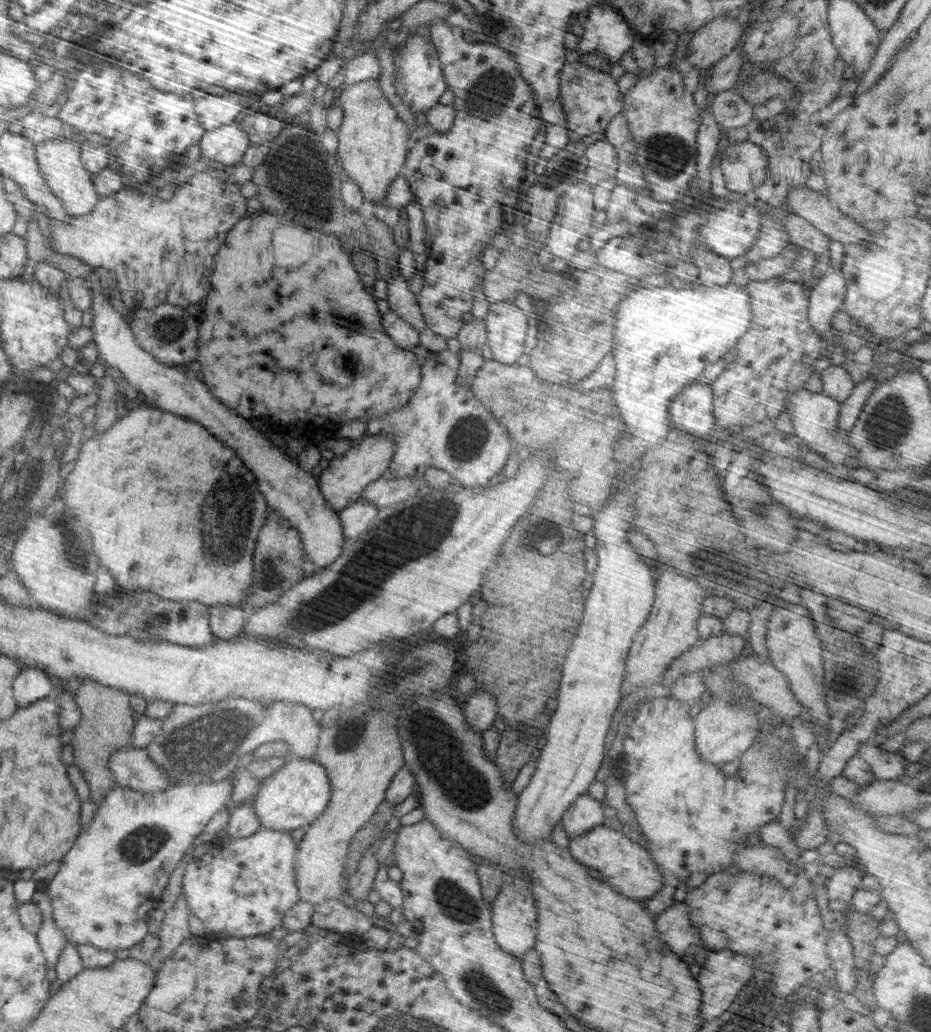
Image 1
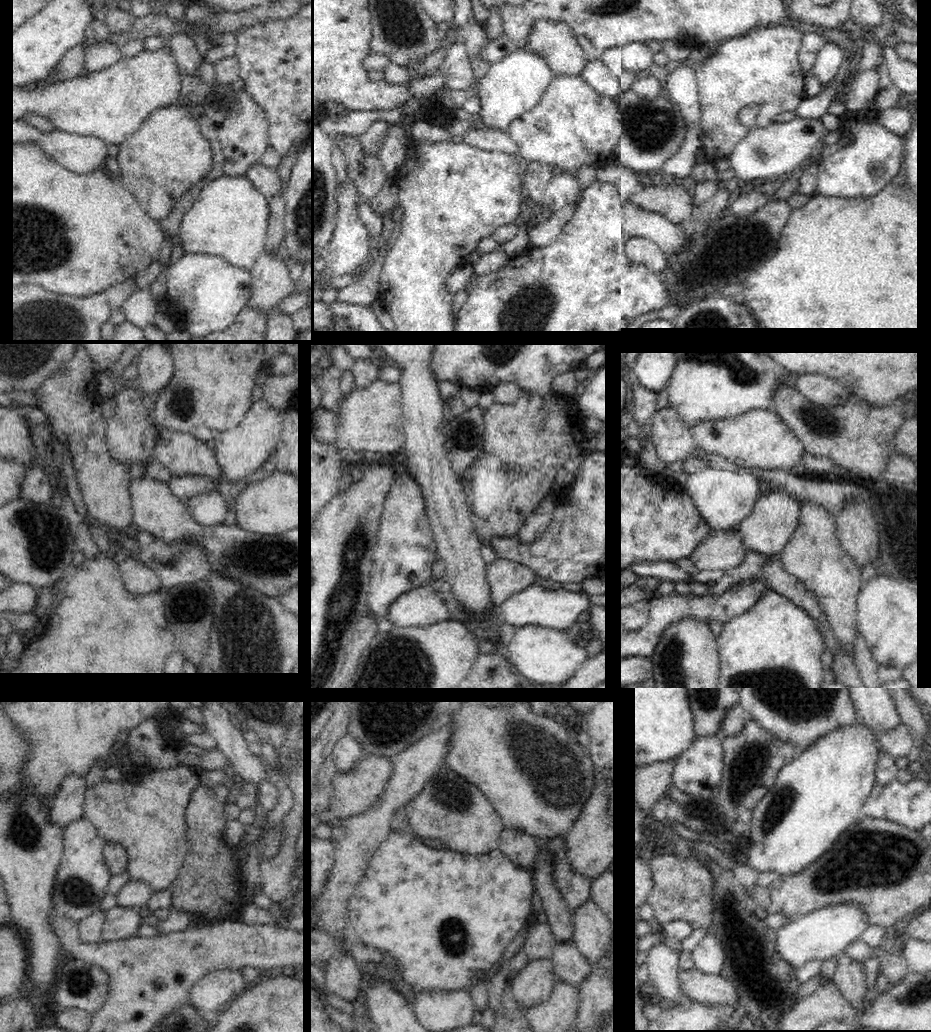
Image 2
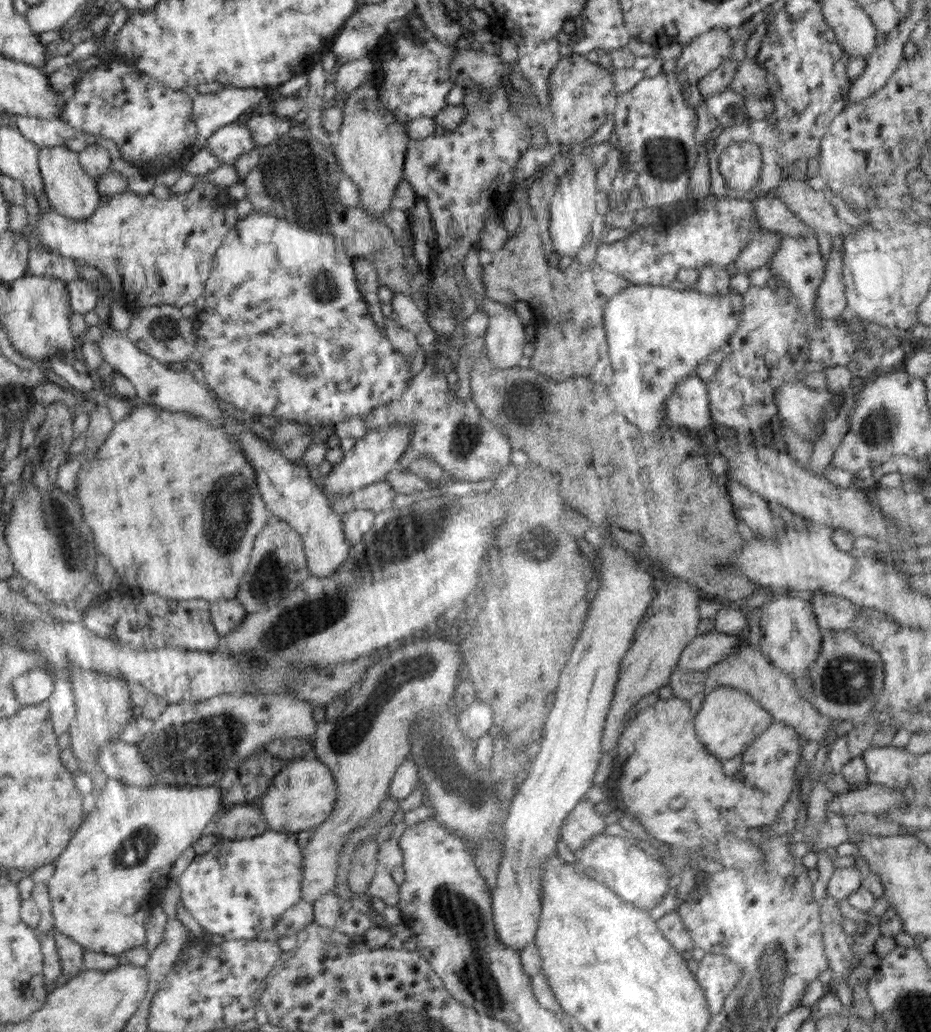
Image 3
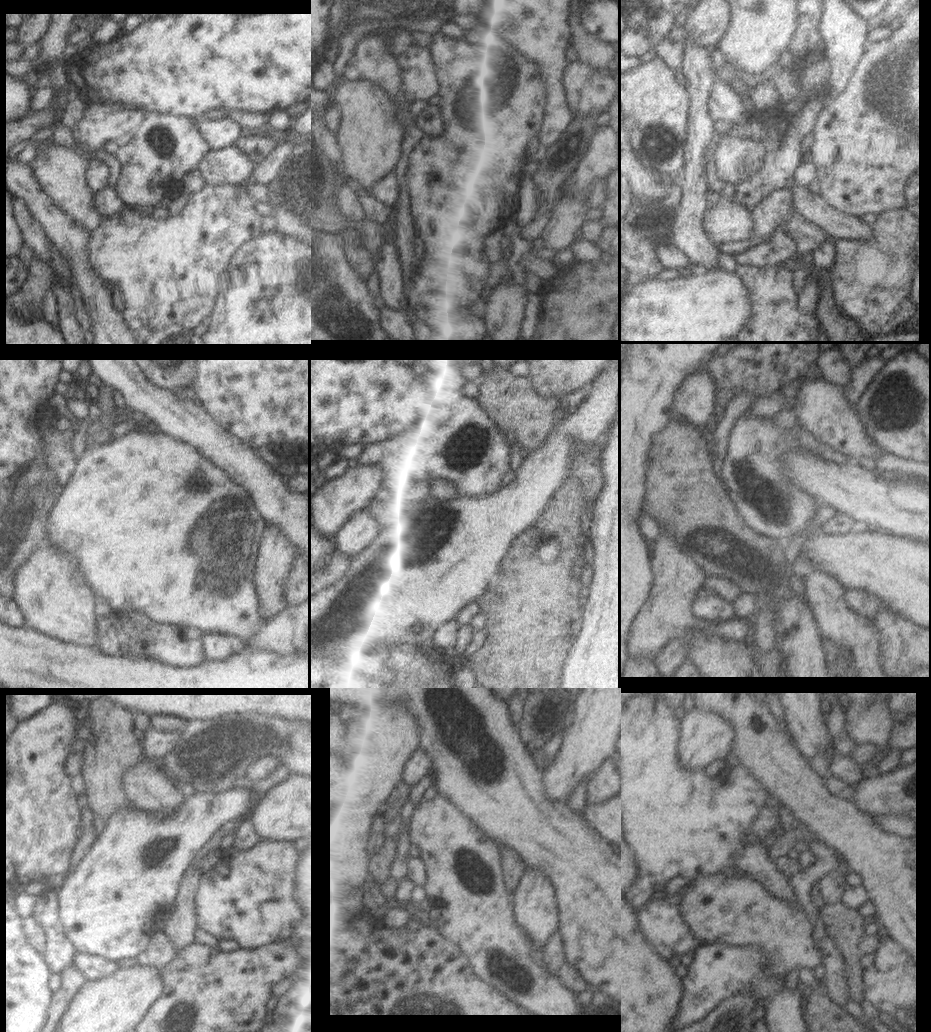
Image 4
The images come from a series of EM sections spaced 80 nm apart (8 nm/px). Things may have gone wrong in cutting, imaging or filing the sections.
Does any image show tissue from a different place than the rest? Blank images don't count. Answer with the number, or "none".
2

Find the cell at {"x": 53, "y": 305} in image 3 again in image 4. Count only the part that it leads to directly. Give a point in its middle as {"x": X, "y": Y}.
{"x": 28, "y": 368}

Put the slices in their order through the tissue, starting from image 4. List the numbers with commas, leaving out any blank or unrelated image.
4, 1, 3

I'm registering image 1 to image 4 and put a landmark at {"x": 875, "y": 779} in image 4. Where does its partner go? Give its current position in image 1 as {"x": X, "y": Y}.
{"x": 889, "y": 780}

